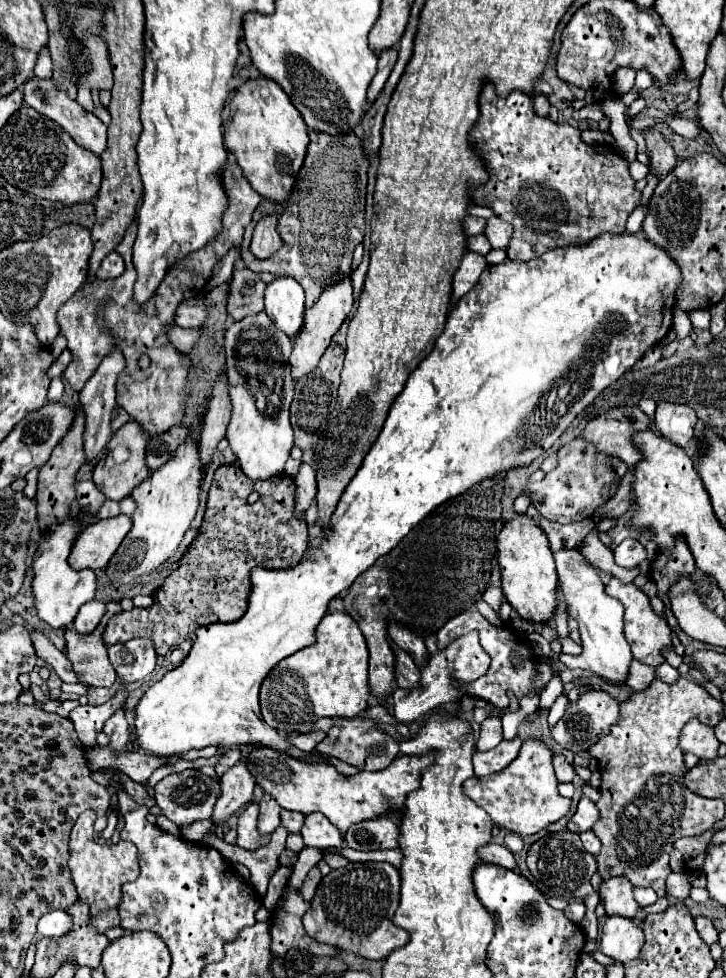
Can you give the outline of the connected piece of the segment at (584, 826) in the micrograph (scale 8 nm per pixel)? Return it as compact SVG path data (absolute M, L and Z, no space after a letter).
M582 797L580 803L578 803L578 811L568 821L568 831L572 831L572 833L590 831L598 819L600 819L598 807L588 797Z

